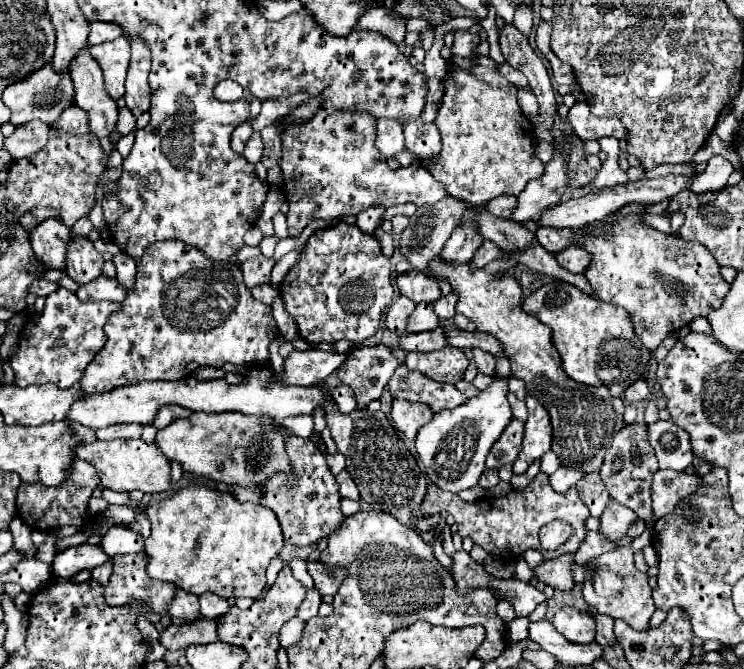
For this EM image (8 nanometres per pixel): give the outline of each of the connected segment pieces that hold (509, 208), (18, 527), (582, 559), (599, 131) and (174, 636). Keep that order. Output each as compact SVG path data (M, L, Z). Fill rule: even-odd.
M499 196L487 204L487 210L497 218L509 218L511 212L515 210L515 204L517 204L515 196Z
M15 518L9 526L9 532L13 534L13 548L25 556L25 558L33 558L37 554L37 548L31 540L31 530L27 528L27 524L23 524L21 518Z
M587 532L583 544L579 544L579 548L575 550L573 558L575 558L575 564L581 564L583 566L587 560L597 558L599 554L609 552L613 548L615 548L615 544L609 542L609 540L605 540L599 532Z
M575 102L567 114L569 122L579 140L599 140L603 136L615 136L617 140L627 138L627 130L617 118L597 118L591 114L589 106L583 102Z
M213 618L213 620L195 620L191 624L173 624L169 626L159 642L167 648L167 650L181 650L181 648L187 648L191 644L205 644L205 642L217 642L219 636L217 636L217 626L219 626L219 620Z

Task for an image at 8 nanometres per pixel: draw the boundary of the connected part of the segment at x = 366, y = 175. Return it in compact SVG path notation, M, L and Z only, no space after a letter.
M319 110L315 118L303 126L283 130L283 158L279 162L285 176L285 196L289 202L287 226L295 238L315 220L333 220L339 214L359 214L373 206L391 208L413 202L415 206L431 206L447 198L447 190L423 166L391 170L375 148L377 120L365 112L339 112L329 116Z

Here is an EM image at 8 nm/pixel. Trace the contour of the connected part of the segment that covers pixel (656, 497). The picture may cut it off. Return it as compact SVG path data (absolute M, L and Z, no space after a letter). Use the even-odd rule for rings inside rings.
M659 470L653 476L651 496L653 496L653 520L663 518L673 512L673 508L687 496L695 494L699 488L699 476L675 470Z

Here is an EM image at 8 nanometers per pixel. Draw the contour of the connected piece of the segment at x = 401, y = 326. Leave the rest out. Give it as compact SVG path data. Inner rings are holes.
M399 296L399 298L391 304L391 308L389 308L389 312L387 312L385 328L391 330L391 332L395 332L395 334L405 334L405 324L407 324L407 318L409 318L409 314L413 312L413 308L415 308L415 304L413 304L409 298Z

